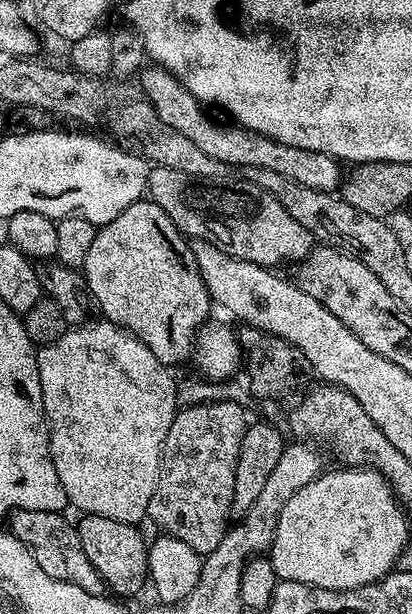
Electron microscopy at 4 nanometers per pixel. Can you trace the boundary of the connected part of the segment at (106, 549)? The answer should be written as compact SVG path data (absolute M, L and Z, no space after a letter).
M86 514L76 523L77 535L81 541L83 552L87 552L87 560L99 572L102 583L117 594L137 594L146 589L149 577L149 548L147 538L137 531L138 527L131 522L111 520L107 516Z

